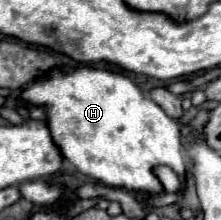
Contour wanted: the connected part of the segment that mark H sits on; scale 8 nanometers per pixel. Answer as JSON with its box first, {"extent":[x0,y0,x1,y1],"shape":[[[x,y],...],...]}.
{"extent":[21,69,187,195],"shape":[[[69,69],[69,73],[57,73],[57,77],[49,77],[49,81],[37,81],[37,85],[27,87],[21,99],[47,107],[45,115],[55,145],[83,175],[109,187],[161,195],[165,189],[153,169],[167,165],[179,175],[179,193],[183,193],[187,185],[187,165],[181,145],[181,127],[167,117],[155,101],[147,99],[129,77],[103,69]]]}

